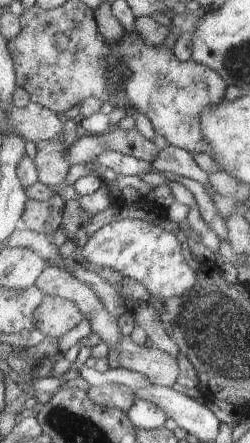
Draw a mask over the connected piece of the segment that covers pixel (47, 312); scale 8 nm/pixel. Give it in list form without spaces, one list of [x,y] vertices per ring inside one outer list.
[[[46,295],[33,318],[40,332],[59,339],[70,330],[74,330],[85,316],[74,302]]]

